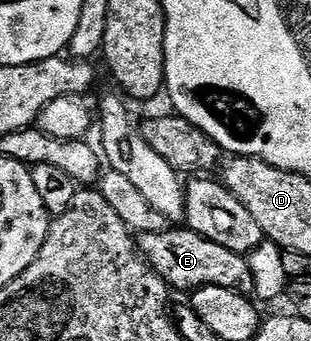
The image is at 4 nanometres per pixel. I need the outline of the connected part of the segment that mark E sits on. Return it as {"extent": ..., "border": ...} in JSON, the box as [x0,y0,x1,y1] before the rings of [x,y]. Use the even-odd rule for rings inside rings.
{"extent":[136,226,254,296],"border":[[[171,226],[166,231],[156,234],[141,234],[137,237],[136,243],[139,252],[146,257],[147,264],[152,266],[152,270],[156,274],[160,274],[160,278],[170,285],[171,289],[190,288],[189,290],[197,290],[208,286],[220,286],[221,288],[233,288],[241,292],[243,296],[254,296],[254,279],[249,259],[243,253],[228,250],[228,246],[220,246],[200,234],[191,232],[185,226]]]}

